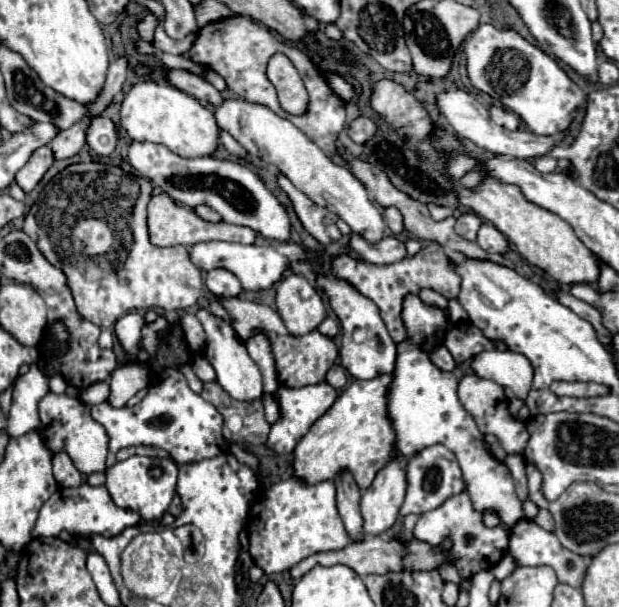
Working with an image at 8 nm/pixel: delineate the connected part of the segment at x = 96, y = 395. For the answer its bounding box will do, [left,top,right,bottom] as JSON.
[80,382,110,404]

